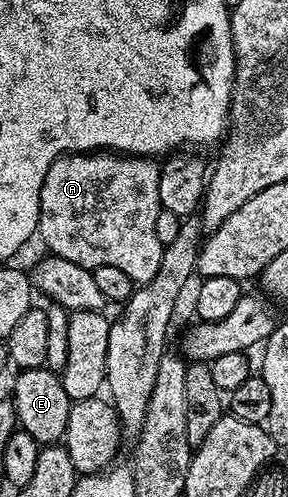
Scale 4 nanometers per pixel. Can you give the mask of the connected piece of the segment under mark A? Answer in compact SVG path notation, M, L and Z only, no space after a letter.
M112 151L71 153L56 157L47 171L41 188L41 214L37 220L37 233L54 257L71 259L84 269L119 267L134 283L155 279L165 249L155 236L155 219L161 214L159 203L159 175L161 166L153 159L138 159L118 155Z

